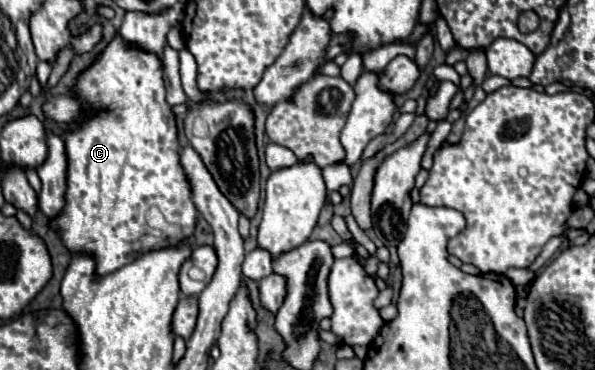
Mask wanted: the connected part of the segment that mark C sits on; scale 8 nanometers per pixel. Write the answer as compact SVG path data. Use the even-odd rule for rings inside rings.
M114 39L100 55L96 65L80 75L80 99L98 107L100 113L84 123L78 131L66 131L68 151L68 191L64 211L50 221L50 227L60 233L62 243L72 253L92 253L98 263L98 273L106 275L126 263L126 253L160 249L180 243L194 233L198 211L190 199L190 187L178 159L176 121L166 103L166 89L162 81L162 61L156 55L126 47ZM156 207L160 221L148 223L150 209Z

